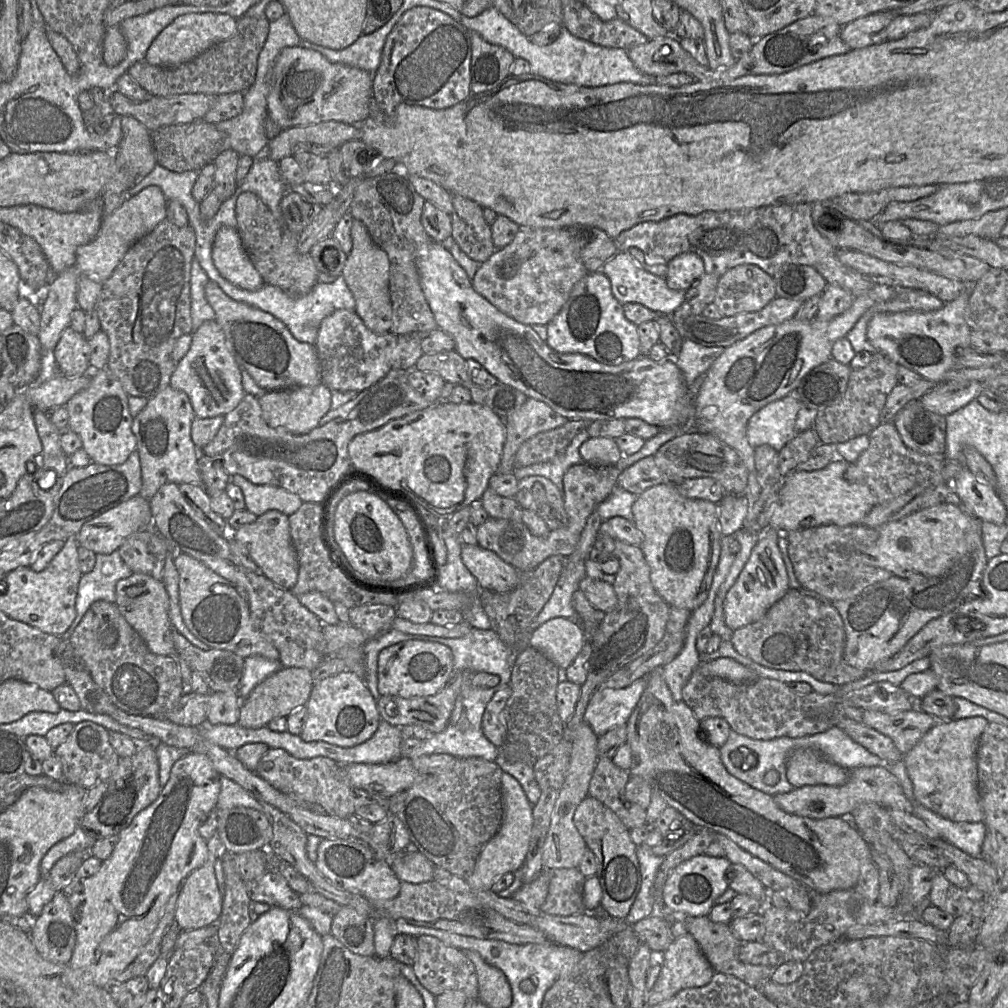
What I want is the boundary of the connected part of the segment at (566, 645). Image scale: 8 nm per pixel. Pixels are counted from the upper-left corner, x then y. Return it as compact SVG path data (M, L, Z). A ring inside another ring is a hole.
M575 618L550 619L532 633L529 645L542 652L558 667L566 669L586 641L586 634Z

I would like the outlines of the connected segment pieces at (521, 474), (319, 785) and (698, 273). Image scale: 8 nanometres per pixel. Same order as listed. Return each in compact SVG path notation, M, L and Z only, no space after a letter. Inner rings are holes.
M587 430L576 435L567 448L553 459L526 467L515 468L513 474L517 481L528 476L543 476L550 480L563 495L563 477L573 465L585 463L580 455L580 447L590 439Z
M269 749L259 761L256 773L292 799L300 799L307 804L318 804L332 817L348 819L355 814L357 808L372 803L379 803L387 810L389 808L389 799L374 796L365 790L353 787L344 768L327 757L297 759L283 749Z
M685 252L668 263L665 279L670 289L687 291L704 273L702 258L695 253Z

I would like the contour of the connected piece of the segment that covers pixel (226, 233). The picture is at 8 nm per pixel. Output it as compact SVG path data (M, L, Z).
M222 226L217 231L212 259L221 276L242 289L255 291L265 284L251 262L236 228Z

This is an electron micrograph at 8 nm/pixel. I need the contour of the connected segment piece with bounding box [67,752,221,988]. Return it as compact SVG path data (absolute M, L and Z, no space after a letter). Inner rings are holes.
M188 752L178 759L173 764L169 779L157 799L147 808L138 813L132 823L119 833L118 844L111 856L107 860L103 861L100 870L95 875L84 881L82 889L79 892L67 896L76 931L76 944L68 965L83 978L87 978L98 987L109 988L109 986L114 983L115 976L124 971L142 952L152 933L156 929L162 912L170 897L175 892L180 891L183 882L194 870L202 867L207 862L207 841L200 836L198 828L206 819L207 815L212 810L216 809L218 796L221 790L220 777L221 775L214 768L211 760L204 754Z

